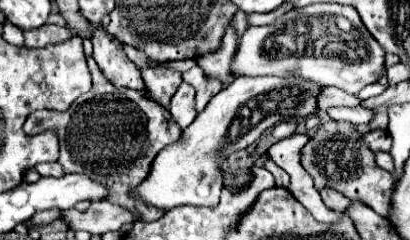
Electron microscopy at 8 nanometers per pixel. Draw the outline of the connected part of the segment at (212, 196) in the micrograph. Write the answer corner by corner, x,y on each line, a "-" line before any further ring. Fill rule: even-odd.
237,78
225,86
211,104
199,112
197,120
185,128
183,140
165,148
153,162
149,178
133,190
135,198
151,202
163,210
171,210
181,204
195,206
217,206
221,196
221,170
219,162
233,150
247,148
253,144
267,128
289,120
305,118
317,112
317,98
321,94
317,82
305,78
-
285,92
287,96
277,96

